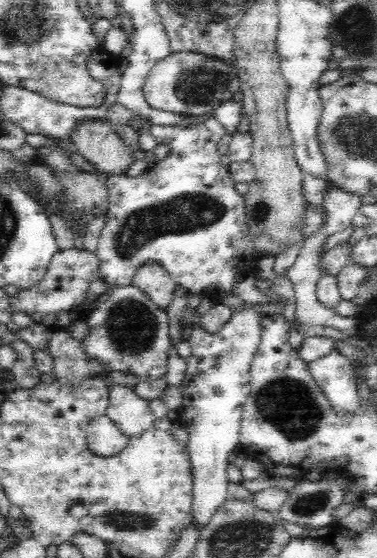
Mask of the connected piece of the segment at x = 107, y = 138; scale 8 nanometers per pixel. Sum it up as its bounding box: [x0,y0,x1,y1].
[71,119,135,176]

